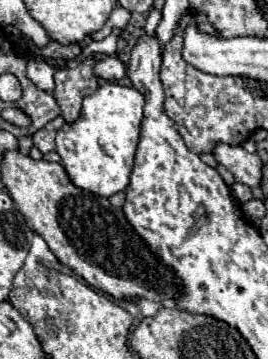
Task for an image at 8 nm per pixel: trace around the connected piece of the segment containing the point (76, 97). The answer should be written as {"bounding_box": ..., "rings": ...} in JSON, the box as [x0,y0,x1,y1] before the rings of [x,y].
{"bounding_box":[53,58,97,122],"rings":[[[87,58],[75,68],[63,68],[55,72],[53,96],[61,108],[65,122],[73,122],[81,112],[81,102],[85,96],[97,90],[97,76],[93,74],[93,60]]]}

